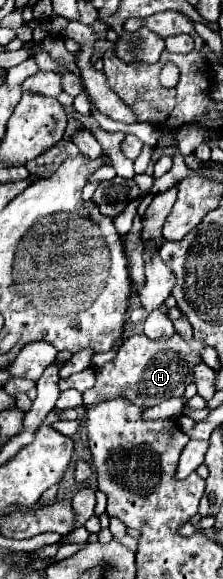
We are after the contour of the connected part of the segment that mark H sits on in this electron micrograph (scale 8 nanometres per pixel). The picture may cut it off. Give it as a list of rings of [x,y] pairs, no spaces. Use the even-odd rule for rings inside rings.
[[[175,332],[171,338],[159,340],[147,340],[143,334],[131,336],[117,350],[111,366],[107,362],[105,366],[97,368],[97,382],[91,390],[83,394],[83,402],[85,406],[91,406],[117,396],[125,396],[139,406],[155,406],[173,396],[183,396],[185,386],[193,380],[193,368],[203,362],[203,348],[205,342],[199,342],[197,338],[185,340],[179,332]]]

